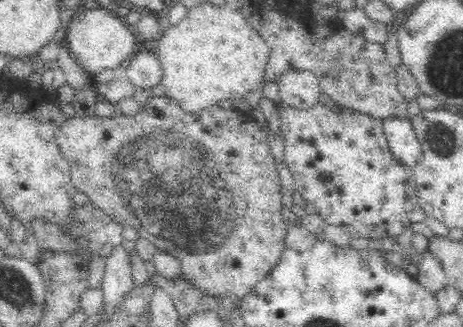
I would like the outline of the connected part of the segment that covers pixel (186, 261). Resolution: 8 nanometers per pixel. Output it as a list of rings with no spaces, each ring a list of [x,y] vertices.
[[[150,96],[147,102],[141,104],[141,107],[137,111],[136,114],[133,115],[124,115],[121,114],[120,117],[113,114],[112,117],[101,117],[97,115],[93,116],[67,116],[65,117],[58,125],[53,127],[53,144],[58,148],[58,153],[62,158],[65,159],[65,162],[69,165],[69,178],[72,186],[78,191],[81,192],[87,198],[93,206],[97,207],[99,210],[106,212],[113,220],[121,223],[121,224],[131,224],[133,228],[136,228],[137,234],[141,236],[145,236],[146,239],[149,239],[157,248],[165,249],[167,251],[171,251],[173,255],[177,255],[179,259],[181,259],[181,270],[183,277],[188,277],[192,279],[192,284],[195,287],[201,289],[204,293],[209,295],[228,295],[233,299],[243,298],[244,294],[247,294],[250,290],[253,290],[253,287],[259,282],[262,278],[265,278],[273,267],[279,262],[281,255],[284,251],[284,217],[281,213],[281,192],[280,192],[280,180],[278,177],[278,173],[273,166],[273,156],[269,150],[269,146],[267,143],[267,132],[268,130],[263,128],[260,124],[258,124],[251,114],[243,113],[242,111],[237,111],[235,108],[231,109],[223,109],[218,105],[213,105],[207,107],[203,110],[196,110],[195,112],[186,111],[181,108],[181,105],[177,103],[177,101],[170,99],[169,97],[156,97]]]

